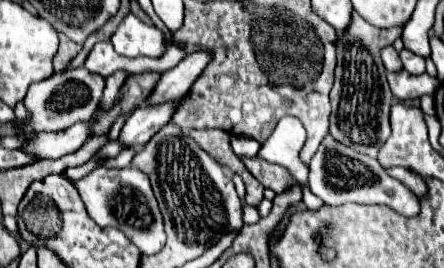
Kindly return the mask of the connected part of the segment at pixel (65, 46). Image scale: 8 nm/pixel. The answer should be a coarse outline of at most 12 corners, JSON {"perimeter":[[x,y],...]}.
{"perimeter":[[58,34],[60,46],[54,56],[54,70],[66,64],[82,50],[80,44]]}

